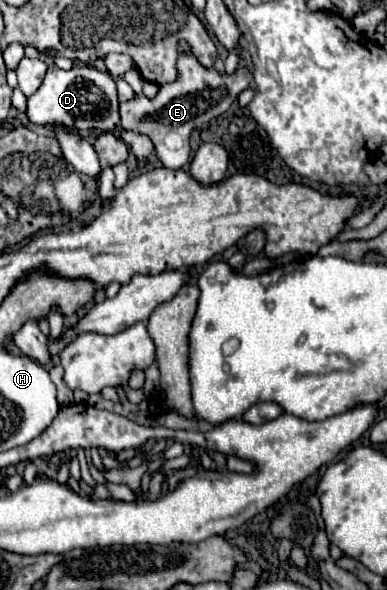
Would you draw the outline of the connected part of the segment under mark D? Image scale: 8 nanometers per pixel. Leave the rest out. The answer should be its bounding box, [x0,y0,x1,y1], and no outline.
[27,63,119,135]

